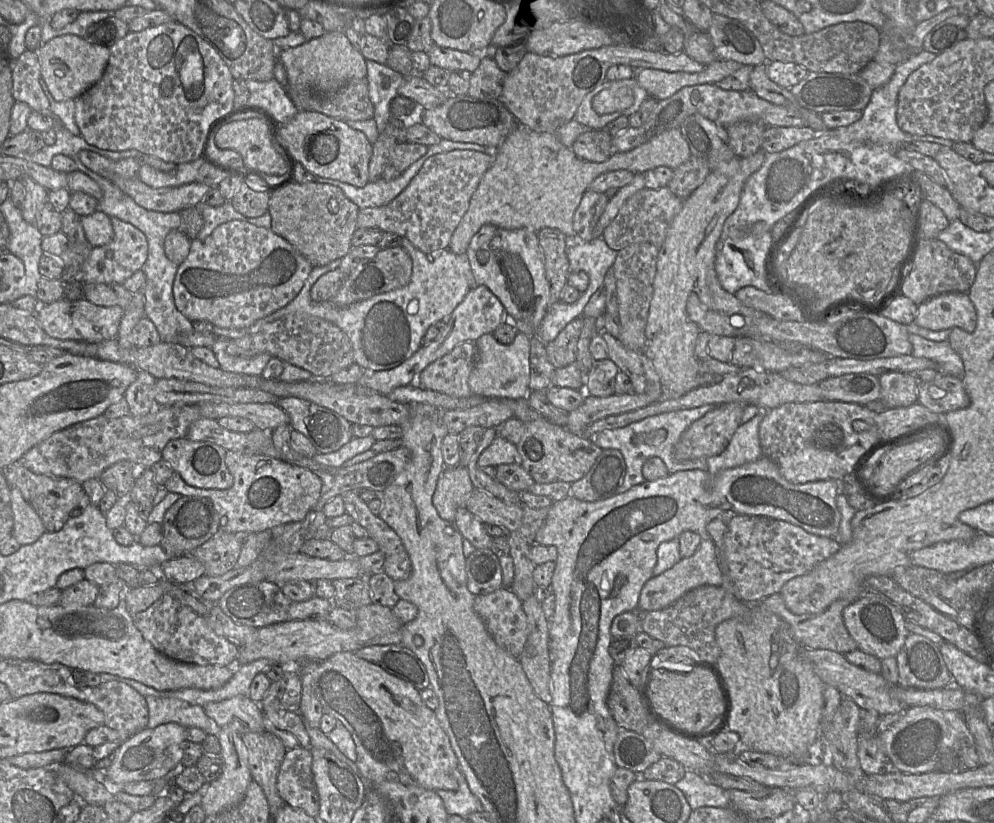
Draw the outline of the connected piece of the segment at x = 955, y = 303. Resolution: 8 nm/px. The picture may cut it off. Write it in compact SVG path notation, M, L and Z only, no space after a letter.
M950 292L919 304L914 323L934 331L959 327L972 332L976 328L977 314L967 292Z

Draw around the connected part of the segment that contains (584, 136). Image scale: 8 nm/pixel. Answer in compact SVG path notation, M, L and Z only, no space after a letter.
M586 130L573 143L571 150L585 161L604 162L612 155L613 136L606 130Z

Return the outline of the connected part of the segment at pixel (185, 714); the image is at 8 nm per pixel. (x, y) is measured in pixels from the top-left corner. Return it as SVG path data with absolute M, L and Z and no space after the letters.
M147 696L146 701L149 711L148 728L176 723L184 728L200 728L207 735L214 734L218 737L220 728L206 715L203 707L176 698Z

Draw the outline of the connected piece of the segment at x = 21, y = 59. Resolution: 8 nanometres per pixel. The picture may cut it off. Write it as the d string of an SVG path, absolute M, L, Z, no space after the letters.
M25 50L10 62L12 73L12 97L26 103L32 111L48 111L50 103L41 85L40 62L36 51Z

